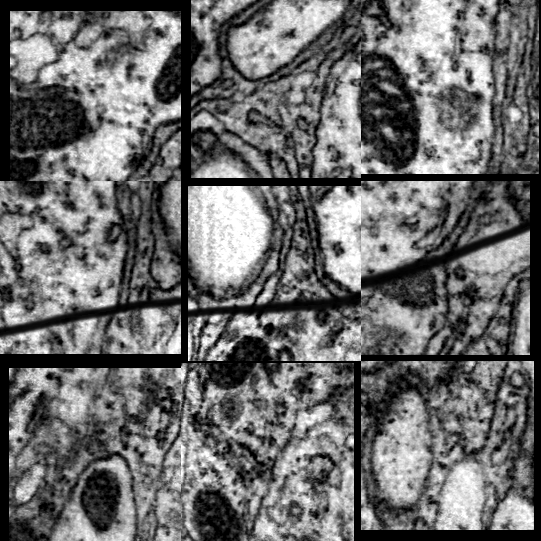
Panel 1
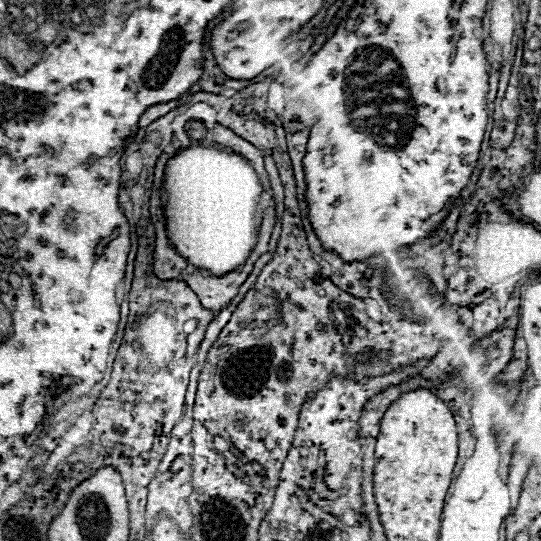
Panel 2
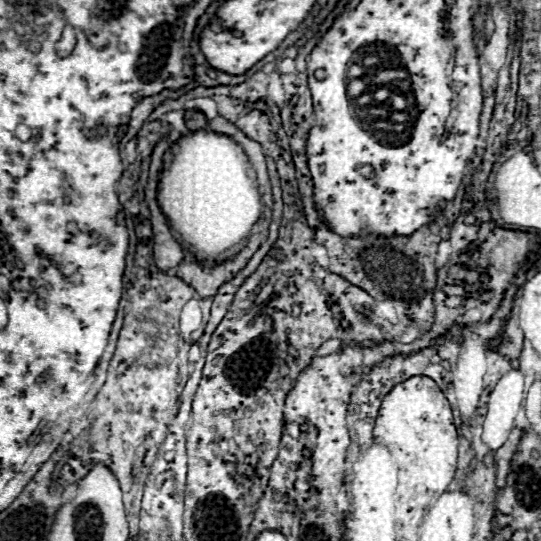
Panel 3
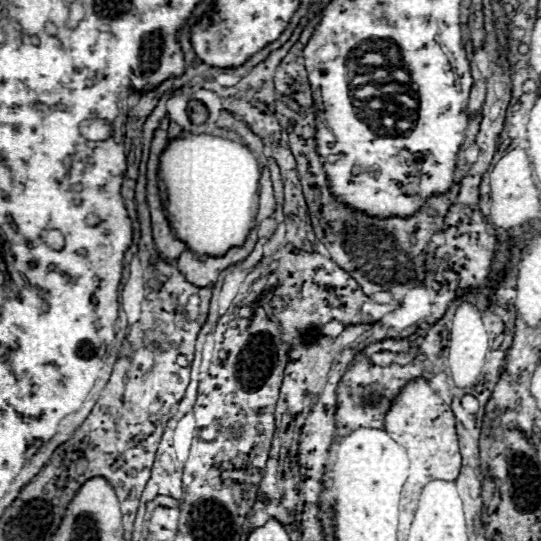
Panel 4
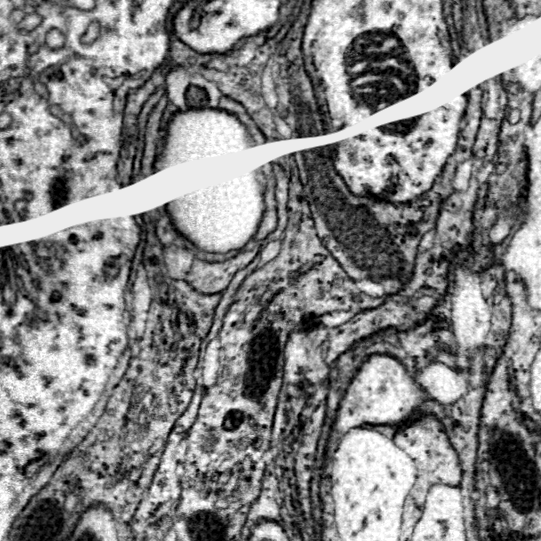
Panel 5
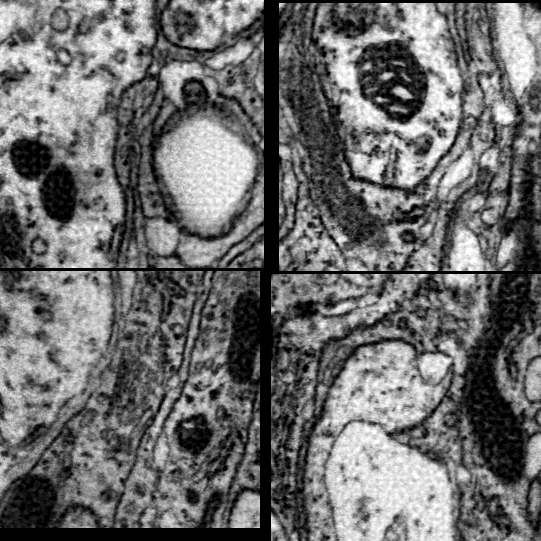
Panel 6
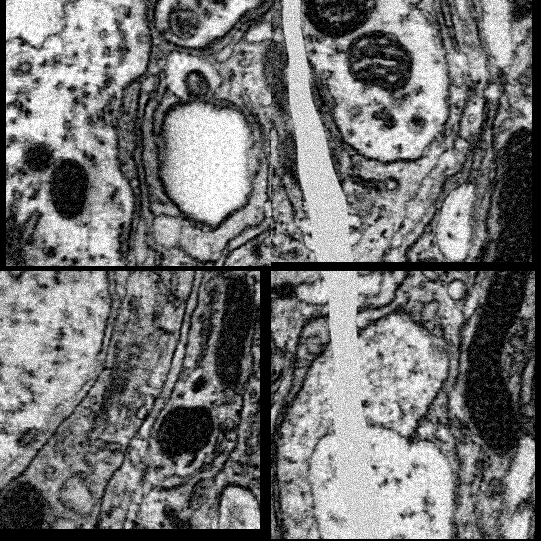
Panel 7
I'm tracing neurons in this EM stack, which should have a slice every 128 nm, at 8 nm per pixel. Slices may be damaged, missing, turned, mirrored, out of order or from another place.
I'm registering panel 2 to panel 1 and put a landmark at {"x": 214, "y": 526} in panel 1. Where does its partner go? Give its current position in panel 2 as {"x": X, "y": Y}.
{"x": 225, "y": 534}

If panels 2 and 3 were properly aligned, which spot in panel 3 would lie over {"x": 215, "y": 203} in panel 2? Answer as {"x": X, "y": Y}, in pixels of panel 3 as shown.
{"x": 212, "y": 199}

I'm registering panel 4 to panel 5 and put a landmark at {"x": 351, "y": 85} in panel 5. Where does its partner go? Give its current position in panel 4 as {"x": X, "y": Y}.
{"x": 353, "y": 89}

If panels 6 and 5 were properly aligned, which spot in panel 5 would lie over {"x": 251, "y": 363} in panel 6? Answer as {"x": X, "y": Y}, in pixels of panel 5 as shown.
{"x": 265, "y": 385}

